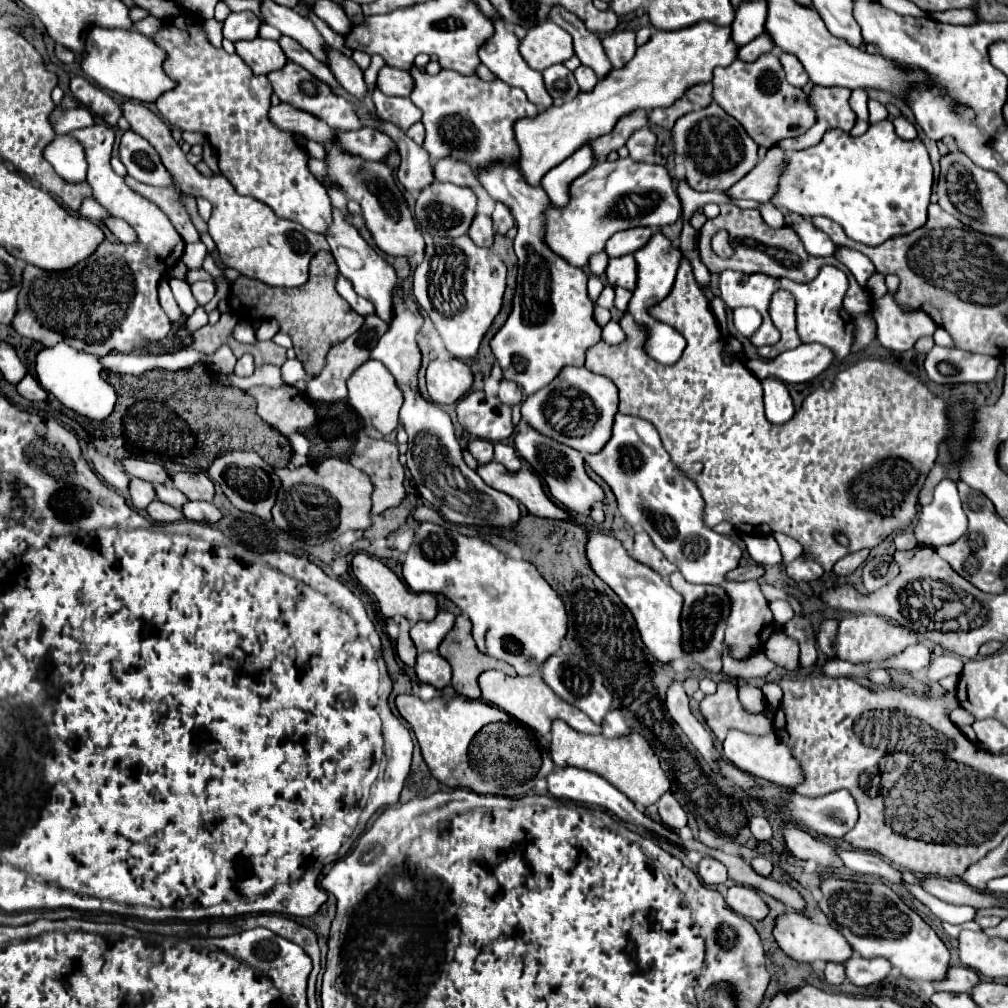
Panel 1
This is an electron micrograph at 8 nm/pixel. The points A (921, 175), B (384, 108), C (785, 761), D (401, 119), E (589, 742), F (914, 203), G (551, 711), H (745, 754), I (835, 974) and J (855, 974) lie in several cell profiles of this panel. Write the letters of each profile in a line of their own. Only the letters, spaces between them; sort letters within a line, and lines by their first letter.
A F
B D
C H
E
G
I
J

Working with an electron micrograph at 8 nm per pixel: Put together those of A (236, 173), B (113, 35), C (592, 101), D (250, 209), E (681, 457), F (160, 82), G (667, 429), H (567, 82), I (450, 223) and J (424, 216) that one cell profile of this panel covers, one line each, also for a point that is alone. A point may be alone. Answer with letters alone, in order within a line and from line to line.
A
B F
C
D
E G
H
I J

